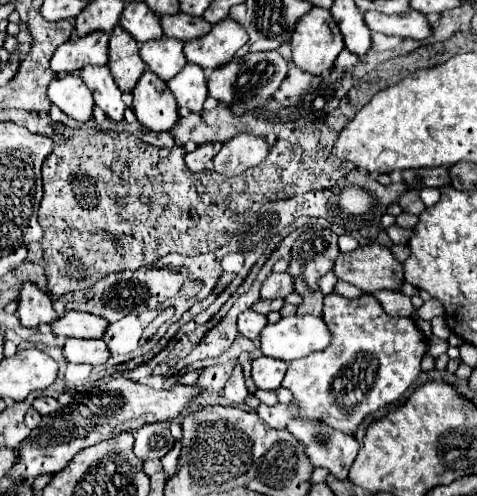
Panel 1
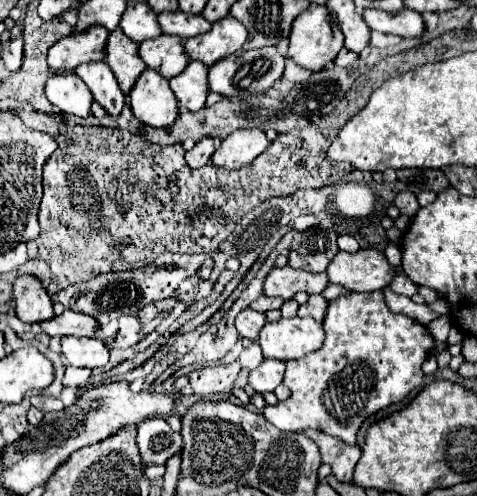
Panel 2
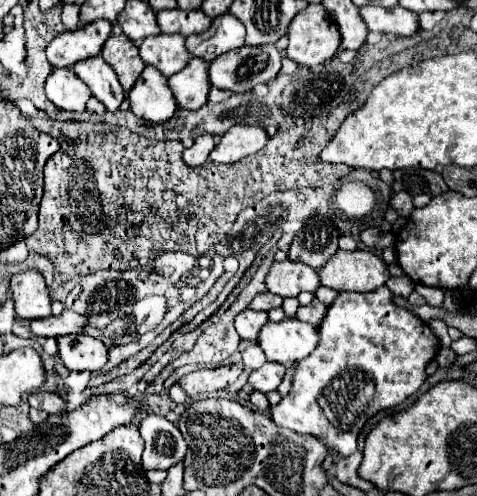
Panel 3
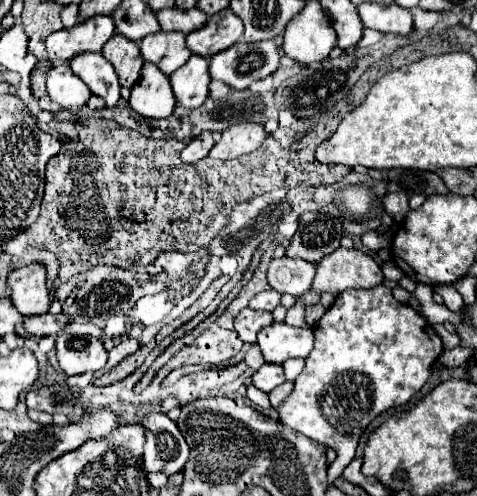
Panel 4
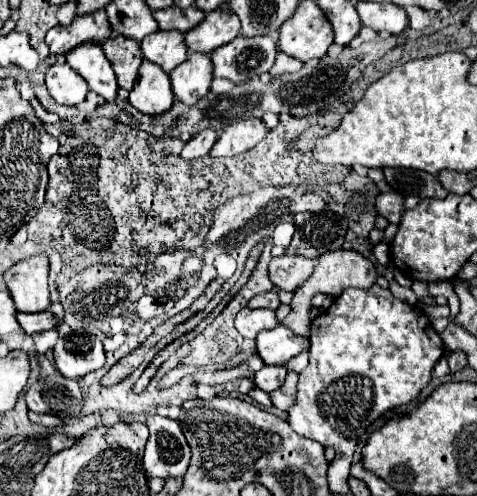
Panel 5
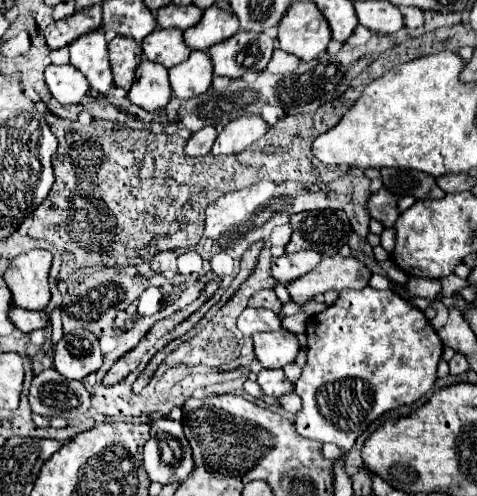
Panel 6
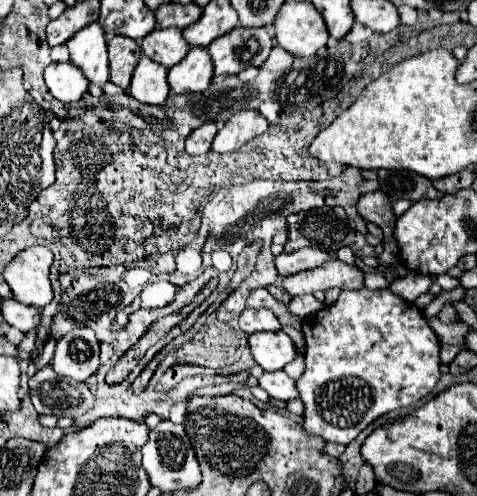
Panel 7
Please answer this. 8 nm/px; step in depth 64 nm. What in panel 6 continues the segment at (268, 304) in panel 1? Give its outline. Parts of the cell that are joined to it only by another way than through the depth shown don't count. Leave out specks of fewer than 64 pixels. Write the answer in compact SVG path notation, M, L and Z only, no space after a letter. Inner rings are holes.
M262 290L262 292L252 294L252 298L248 300L248 306L252 306L252 308L268 308L276 316L280 316L280 310L282 310L282 302L276 298L276 294L272 290Z

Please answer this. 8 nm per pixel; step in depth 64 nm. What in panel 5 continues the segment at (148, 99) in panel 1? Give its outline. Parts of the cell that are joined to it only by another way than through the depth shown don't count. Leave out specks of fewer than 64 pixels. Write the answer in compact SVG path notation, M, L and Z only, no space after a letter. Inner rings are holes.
M144 60L138 70L138 78L136 78L134 88L130 90L128 100L136 110L144 114L150 114L150 116L162 114L174 102L168 74L158 64Z

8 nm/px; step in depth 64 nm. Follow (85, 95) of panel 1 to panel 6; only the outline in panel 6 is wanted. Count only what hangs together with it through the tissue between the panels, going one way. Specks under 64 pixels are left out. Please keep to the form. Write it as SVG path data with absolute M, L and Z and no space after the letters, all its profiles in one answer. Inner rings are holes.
M50 64L44 76L48 90L60 104L80 104L84 94L90 90L90 84L84 78L84 74L72 68L72 64L64 64L64 66Z

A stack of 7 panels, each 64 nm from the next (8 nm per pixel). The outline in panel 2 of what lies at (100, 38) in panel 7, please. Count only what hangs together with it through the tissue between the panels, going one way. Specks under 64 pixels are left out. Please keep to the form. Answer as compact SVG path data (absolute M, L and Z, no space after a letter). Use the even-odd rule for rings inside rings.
M104 60L92 62L92 64L80 64L80 68L74 70L84 84L90 88L94 100L112 116L118 116L124 106L124 94L116 82L114 72L108 68Z

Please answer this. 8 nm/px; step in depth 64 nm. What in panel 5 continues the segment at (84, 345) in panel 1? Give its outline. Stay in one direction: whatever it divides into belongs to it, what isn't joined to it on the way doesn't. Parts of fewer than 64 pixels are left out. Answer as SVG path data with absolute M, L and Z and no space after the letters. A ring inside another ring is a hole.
M84 330L60 336L54 346L54 362L62 376L82 378L104 366L102 342Z

